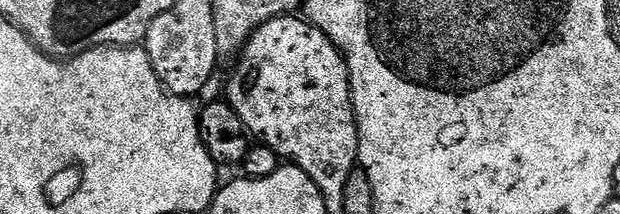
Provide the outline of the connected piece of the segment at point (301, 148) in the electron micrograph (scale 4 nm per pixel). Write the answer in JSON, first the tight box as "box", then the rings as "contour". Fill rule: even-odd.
{"box":[226,16,360,196],"contour":[[[281,16],[263,22],[246,39],[236,60],[226,101],[244,121],[245,131],[253,139],[261,138],[274,153],[281,154],[284,160],[306,172],[316,186],[336,186],[336,194],[342,196],[346,192],[346,180],[350,172],[357,169],[360,156],[360,137],[352,107],[352,83],[344,55],[307,17]]]}

